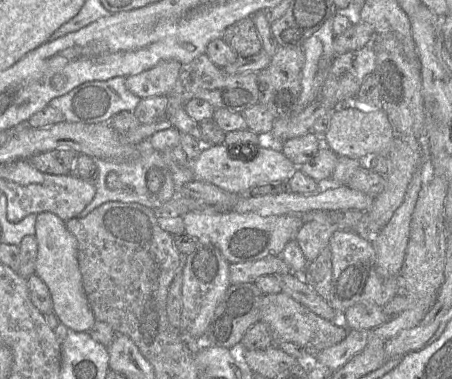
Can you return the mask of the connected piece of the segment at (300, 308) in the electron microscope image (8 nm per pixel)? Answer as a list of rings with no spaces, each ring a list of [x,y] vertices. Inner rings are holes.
[[[283,292],[264,295],[260,308],[260,320],[270,326],[275,336],[275,342],[291,342],[314,348],[318,352],[343,341],[349,330],[347,327],[341,327],[329,320],[321,318]]]

